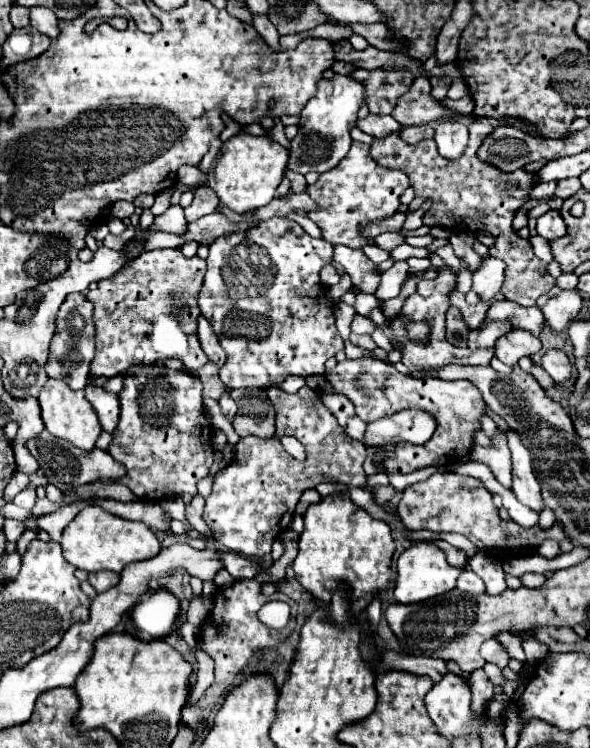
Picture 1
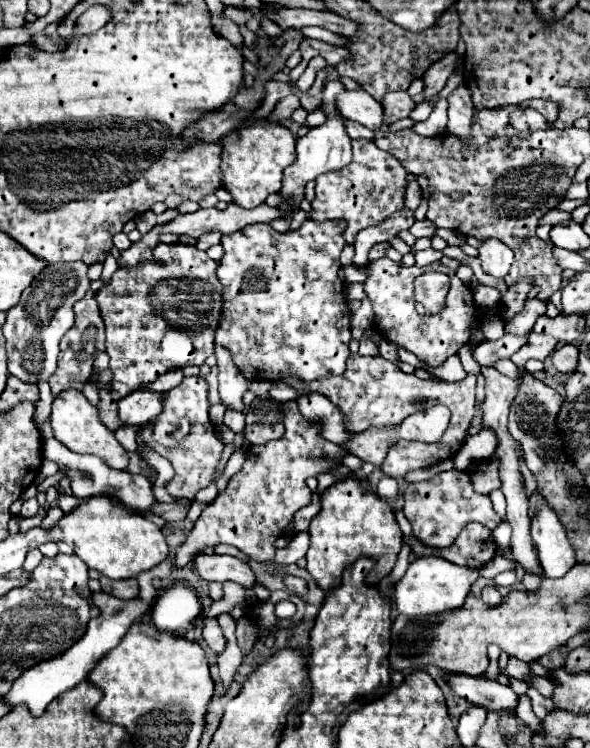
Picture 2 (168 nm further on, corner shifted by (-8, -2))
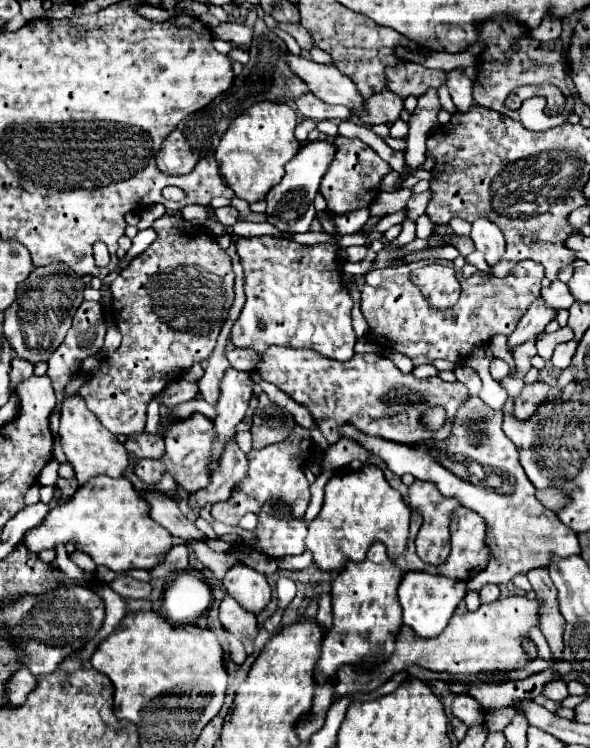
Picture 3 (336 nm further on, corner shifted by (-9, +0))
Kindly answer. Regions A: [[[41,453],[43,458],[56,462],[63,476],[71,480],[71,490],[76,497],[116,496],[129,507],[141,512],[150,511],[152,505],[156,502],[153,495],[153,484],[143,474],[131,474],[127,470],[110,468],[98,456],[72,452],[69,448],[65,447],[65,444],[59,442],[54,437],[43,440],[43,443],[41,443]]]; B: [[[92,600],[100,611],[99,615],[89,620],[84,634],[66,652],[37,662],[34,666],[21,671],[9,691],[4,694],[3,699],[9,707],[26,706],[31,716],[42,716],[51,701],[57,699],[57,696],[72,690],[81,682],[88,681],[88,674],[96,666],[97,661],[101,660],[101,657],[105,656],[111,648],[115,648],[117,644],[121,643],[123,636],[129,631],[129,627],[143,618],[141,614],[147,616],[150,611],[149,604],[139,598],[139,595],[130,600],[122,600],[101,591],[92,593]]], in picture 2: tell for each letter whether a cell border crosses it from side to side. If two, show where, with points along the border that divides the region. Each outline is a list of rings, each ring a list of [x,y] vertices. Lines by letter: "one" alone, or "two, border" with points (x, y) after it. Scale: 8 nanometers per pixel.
A: one
B: one

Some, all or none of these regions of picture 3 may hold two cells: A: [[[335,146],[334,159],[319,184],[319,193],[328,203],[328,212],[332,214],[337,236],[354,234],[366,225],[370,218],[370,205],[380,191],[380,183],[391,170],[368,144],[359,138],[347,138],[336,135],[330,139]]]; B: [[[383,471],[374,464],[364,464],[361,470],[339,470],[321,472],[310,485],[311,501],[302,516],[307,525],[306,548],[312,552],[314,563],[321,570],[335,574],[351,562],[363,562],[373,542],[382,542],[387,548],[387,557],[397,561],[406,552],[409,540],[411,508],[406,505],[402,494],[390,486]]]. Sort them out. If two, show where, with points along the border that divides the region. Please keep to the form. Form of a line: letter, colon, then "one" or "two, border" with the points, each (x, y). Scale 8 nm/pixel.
A: two, border (367, 207), (359, 207), (332, 215)
B: two, border (337, 471), (324, 485), (321, 507), (308, 526)

